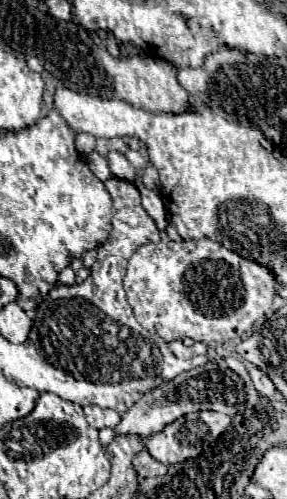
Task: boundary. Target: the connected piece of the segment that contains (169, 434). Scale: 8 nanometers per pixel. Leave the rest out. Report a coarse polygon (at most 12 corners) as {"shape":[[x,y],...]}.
{"shape":[[195,412],[147,438],[161,464],[195,458],[231,424],[227,414]]}

